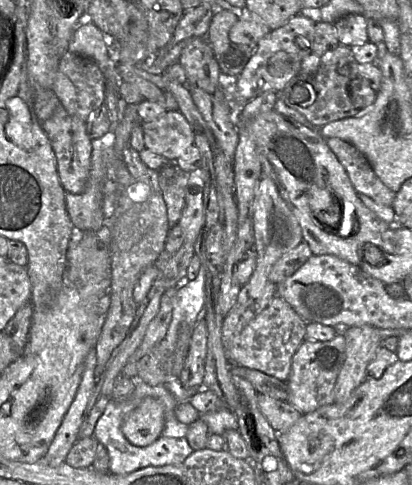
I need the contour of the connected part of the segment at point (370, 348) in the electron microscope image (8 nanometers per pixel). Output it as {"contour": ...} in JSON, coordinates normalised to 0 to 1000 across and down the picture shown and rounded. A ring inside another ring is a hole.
{"contour":[[[898,670],[840,674],[830,689],[837,697],[837,742],[811,798],[811,829],[833,831],[852,810],[891,779],[888,759],[925,709],[915,676]]]}

